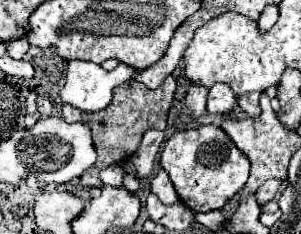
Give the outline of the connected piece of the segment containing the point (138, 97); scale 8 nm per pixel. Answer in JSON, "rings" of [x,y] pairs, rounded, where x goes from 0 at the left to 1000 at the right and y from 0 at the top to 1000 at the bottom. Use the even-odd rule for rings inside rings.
{"rings":[[[561,325],[522,385],[495,385],[482,359],[468,359],[455,342],[435,342],[435,350],[402,359],[375,385],[369,444],[336,479],[289,487],[289,479],[269,479],[269,470],[256,470],[229,444],[209,444],[206,500],[216,521],[296,530],[296,547],[309,564],[309,615],[316,615],[329,667],[322,667],[322,692],[309,701],[309,718],[296,726],[296,795],[342,803],[329,735],[355,709],[402,701],[422,675],[435,675],[435,658],[449,658],[449,641],[468,615],[475,573],[495,547],[548,556],[555,496],[561,496],[561,470],[575,453],[575,419],[581,419],[581,376],[588,376],[588,342],[575,325]]]}

